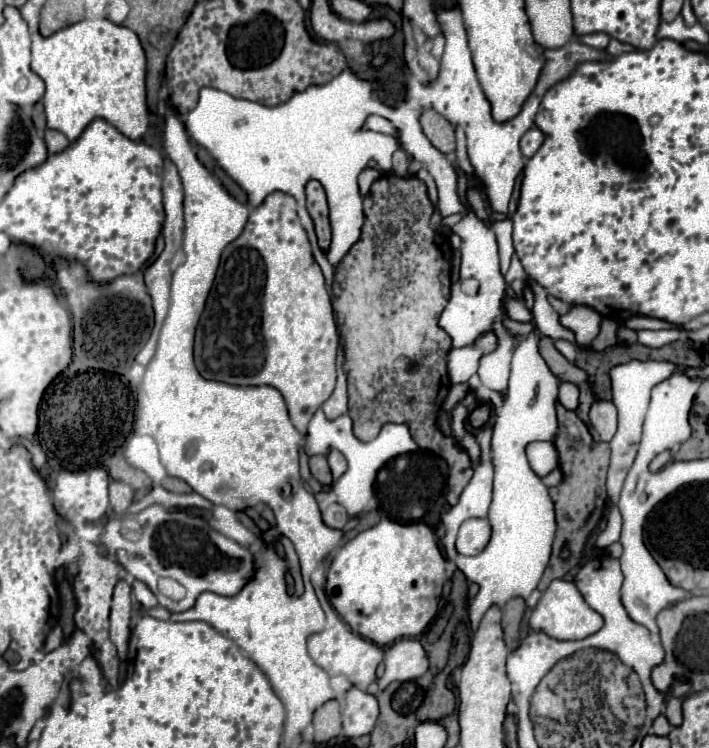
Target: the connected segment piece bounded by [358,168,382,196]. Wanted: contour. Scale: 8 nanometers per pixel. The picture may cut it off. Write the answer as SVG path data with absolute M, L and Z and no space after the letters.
M366 168L366 170L360 174L360 178L358 178L358 182L360 182L360 194L362 194L362 196L366 196L366 192L370 190L370 186L372 186L380 176L382 176L382 172L380 172L380 170Z

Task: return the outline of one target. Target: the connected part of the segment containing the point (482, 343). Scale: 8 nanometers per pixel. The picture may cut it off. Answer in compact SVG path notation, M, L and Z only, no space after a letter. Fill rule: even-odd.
M486 334L478 338L474 346L468 348L454 348L448 354L448 364L450 364L450 380L452 384L464 384L468 382L476 370L478 370L478 360L482 354L494 350L494 334Z

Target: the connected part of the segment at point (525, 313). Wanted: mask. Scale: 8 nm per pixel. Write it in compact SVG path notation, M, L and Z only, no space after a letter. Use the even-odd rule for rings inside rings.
M506 300L506 314L508 314L508 318L512 318L516 322L524 322L524 324L532 322L532 314L524 306L522 300Z

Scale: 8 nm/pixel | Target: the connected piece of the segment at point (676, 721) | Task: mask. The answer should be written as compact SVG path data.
M670 696L668 702L666 702L666 718L672 726L680 726L680 722L682 722L680 706L682 706L682 700L676 698L676 696Z

